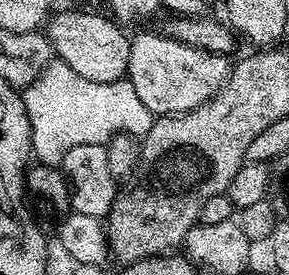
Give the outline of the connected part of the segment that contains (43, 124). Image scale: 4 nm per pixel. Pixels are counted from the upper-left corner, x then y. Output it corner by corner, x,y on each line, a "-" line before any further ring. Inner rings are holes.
52,62
39,77
21,92
23,105
29,114
31,151
41,164
62,165
65,154
73,146
86,144
106,145
112,136
126,134
136,138
147,135
153,114
141,102
131,81
124,78
117,82
89,82
73,71
73,66

